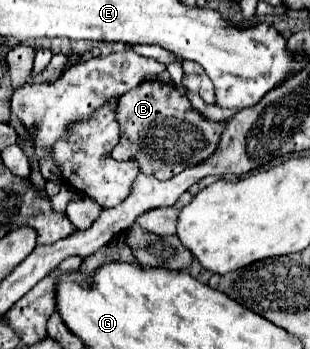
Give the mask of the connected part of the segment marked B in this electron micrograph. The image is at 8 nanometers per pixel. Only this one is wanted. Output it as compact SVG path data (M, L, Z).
M141 82L119 98L119 124L123 138L133 142L133 156L143 174L169 180L185 168L205 162L219 146L225 122L211 122L197 112L177 88L161 82Z

